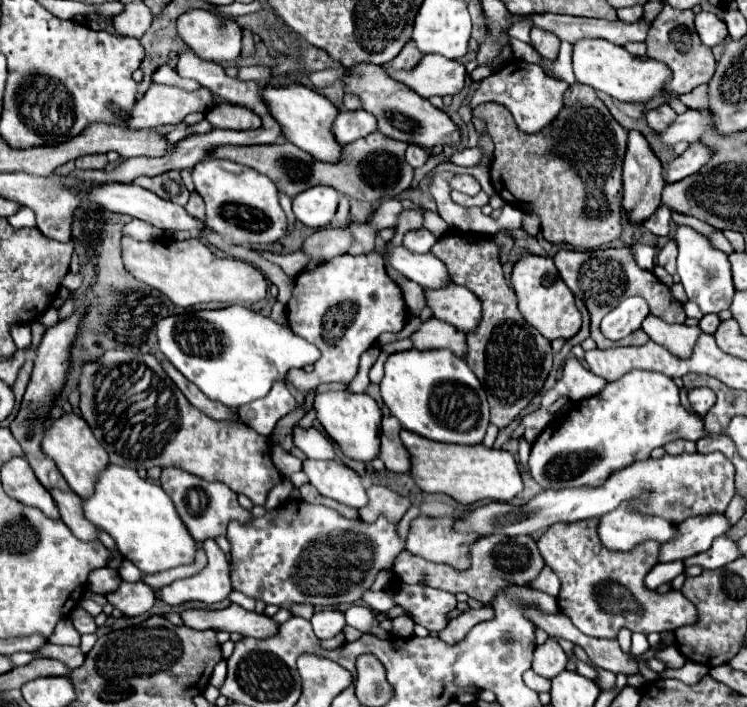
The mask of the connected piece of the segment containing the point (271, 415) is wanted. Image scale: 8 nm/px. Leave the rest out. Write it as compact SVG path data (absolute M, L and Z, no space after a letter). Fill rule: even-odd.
M279 380L277 384L273 384L271 392L265 398L255 400L253 404L241 406L237 412L239 412L239 418L249 428L253 428L255 432L259 432L263 436L269 436L273 432L277 420L283 418L287 412L291 412L295 406L297 406L297 402L293 400L285 382Z

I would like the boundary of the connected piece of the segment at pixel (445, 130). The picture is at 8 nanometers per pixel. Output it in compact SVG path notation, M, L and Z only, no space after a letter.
M359 64L353 66L349 76L345 78L345 92L353 92L361 98L363 110L371 112L377 118L377 130L393 140L401 140L407 144L417 144L421 148L441 146L457 146L461 142L461 132L457 124L439 108L435 108L429 100L417 96L405 84L387 78L381 66Z

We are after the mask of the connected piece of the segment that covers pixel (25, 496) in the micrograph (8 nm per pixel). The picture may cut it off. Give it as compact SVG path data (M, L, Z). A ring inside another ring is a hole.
M13 458L1 464L1 482L7 496L15 498L25 506L35 506L45 516L59 520L55 508L57 504L53 504L53 496L49 496L49 492L43 488L37 476L33 476L33 470L29 468L29 462L25 458Z

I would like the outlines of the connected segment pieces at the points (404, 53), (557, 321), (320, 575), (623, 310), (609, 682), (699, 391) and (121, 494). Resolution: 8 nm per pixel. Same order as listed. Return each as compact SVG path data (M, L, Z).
M413 40L411 42L407 42L405 46L403 46L403 50L399 52L399 56L391 62L391 66L393 68L405 68L405 70L409 70L409 68L413 68L419 60L421 60L421 52L417 52L417 46L413 44Z
M523 250L513 266L511 272L511 286L519 300L519 310L525 316L525 320L537 328L545 338L571 338L581 328L581 314L575 306L575 296L569 292L567 284L557 276L557 268L553 264L553 258L535 256L527 250Z
M291 500L279 508L267 510L259 518L251 518L245 524L233 520L227 526L227 540L231 544L231 586L237 592L243 592L249 598L261 600L265 604L313 604L319 608L355 604L361 602L363 592L371 588L381 570L389 570L395 558L405 550L405 538L397 532L399 524L379 516L373 524L363 522L361 518L349 520L337 510L305 504L303 500Z
M637 296L625 298L615 310L611 310L601 320L601 332L605 338L625 338L641 326L647 314L649 314L649 306L645 304L645 300Z
M595 668L598 674L597 685L601 690L611 690L613 686L615 686L615 674L611 674L611 672L607 670L603 670L600 668Z
M689 388L687 396L697 416L705 416L705 412L715 404L715 394L711 388Z
M109 464L99 474L95 494L83 502L85 518L105 530L117 544L121 556L133 562L143 574L157 574L169 568L195 562L197 542L189 536L189 528L177 516L173 500L159 484L139 478L133 468Z

